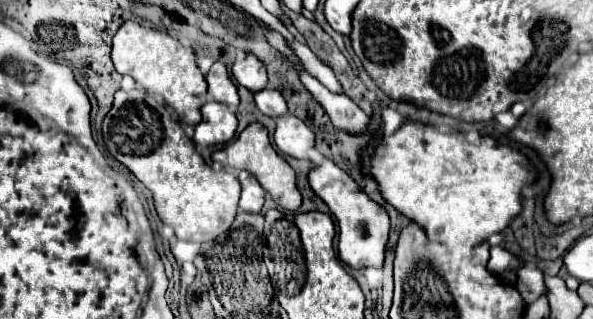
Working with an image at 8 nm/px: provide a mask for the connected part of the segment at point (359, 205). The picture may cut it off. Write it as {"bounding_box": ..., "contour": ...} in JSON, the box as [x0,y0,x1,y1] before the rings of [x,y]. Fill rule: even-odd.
{"bounding_box":[308,159,390,269],"contour":[[[326,159],[320,167],[314,167],[308,177],[312,191],[330,207],[332,215],[338,221],[340,229],[338,257],[352,269],[364,269],[364,267],[380,269],[384,265],[384,251],[390,231],[390,221],[386,211],[378,203],[374,203],[366,193],[362,193],[356,181],[350,175],[346,175],[340,167],[336,167],[330,159]]]}

